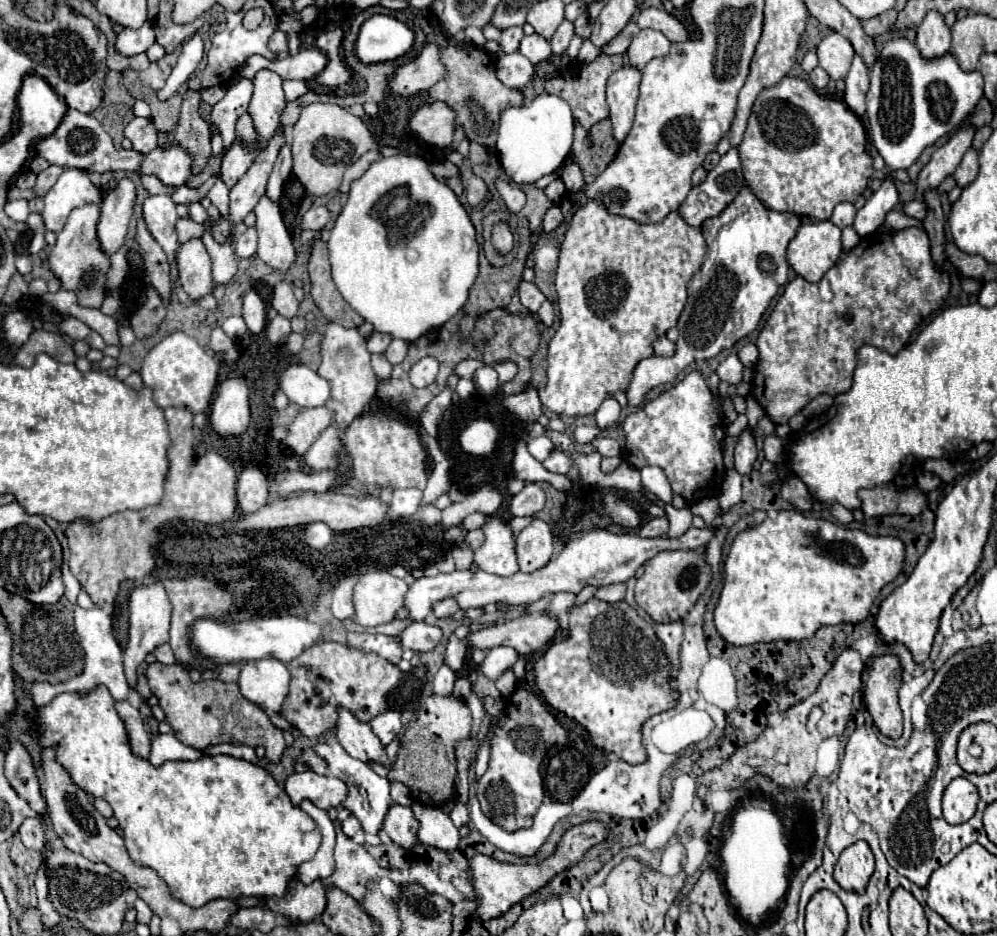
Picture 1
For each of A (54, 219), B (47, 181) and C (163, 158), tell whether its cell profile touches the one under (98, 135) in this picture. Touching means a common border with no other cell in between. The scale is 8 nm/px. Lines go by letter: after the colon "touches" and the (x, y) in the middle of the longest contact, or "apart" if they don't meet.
A: touches (77, 168)
B: touches (57, 165)
C: touches (140, 163)

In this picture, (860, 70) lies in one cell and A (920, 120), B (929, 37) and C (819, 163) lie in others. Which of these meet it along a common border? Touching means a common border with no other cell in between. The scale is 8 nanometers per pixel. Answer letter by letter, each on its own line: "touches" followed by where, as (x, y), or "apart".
A: touches (869, 80)
B: apart
C: touches (851, 109)

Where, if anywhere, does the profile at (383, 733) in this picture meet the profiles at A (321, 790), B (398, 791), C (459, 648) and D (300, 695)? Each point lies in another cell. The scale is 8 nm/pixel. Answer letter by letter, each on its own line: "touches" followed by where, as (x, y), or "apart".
A: apart
B: apart
C: apart
D: touches (377, 715)

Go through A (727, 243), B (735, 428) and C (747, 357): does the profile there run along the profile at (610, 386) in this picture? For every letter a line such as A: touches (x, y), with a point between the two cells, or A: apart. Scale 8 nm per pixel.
A: touches (705, 252)
B: apart
C: apart

